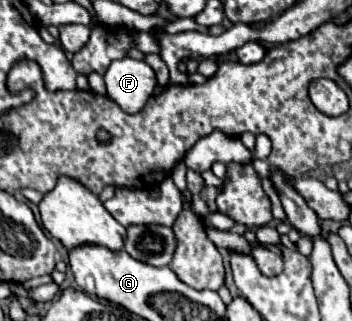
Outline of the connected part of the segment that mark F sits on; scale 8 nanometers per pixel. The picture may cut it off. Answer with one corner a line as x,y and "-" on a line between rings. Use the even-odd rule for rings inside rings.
121,58
113,60
113,64
107,68
105,84
107,96
115,100
125,112
135,114
153,94
157,78
151,66
147,66
143,60

